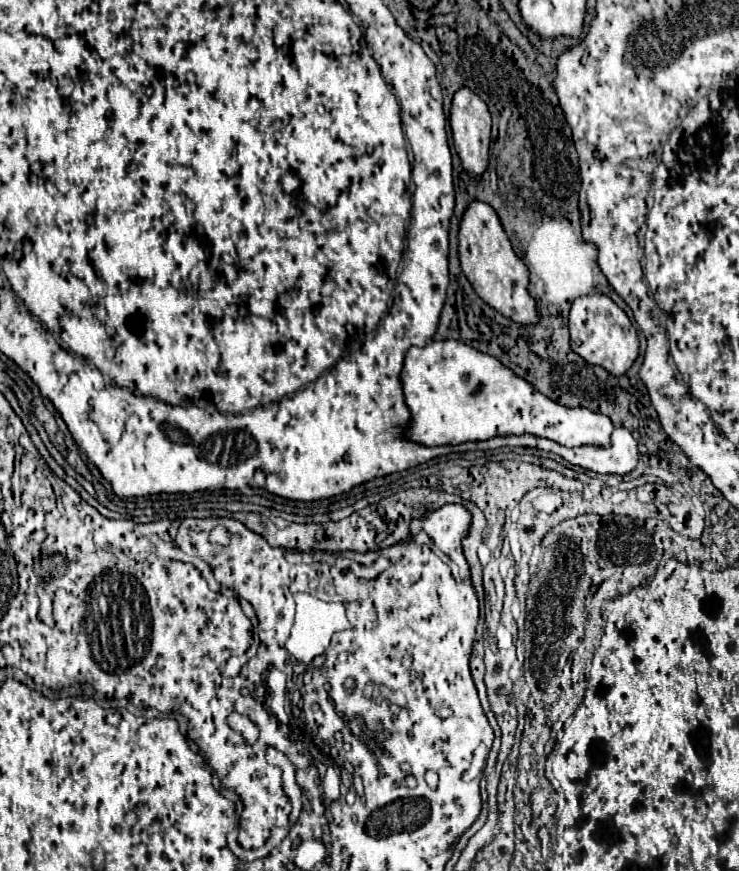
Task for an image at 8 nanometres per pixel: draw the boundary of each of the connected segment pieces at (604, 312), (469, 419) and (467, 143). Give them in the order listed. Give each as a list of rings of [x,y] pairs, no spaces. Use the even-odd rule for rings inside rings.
[[[603,294],[581,296],[571,304],[569,312],[571,350],[577,352],[585,362],[603,366],[613,376],[623,376],[639,356],[639,336],[629,316]]]
[[[461,340],[409,348],[401,380],[405,402],[411,410],[407,436],[425,446],[487,440],[499,434],[535,434],[563,446],[607,446],[613,432],[609,416],[589,408],[567,408],[549,400],[495,356],[479,352]]]
[[[459,88],[451,100],[449,122],[453,132],[453,146],[461,156],[465,170],[471,176],[481,176],[483,170],[487,168],[487,154],[489,154],[489,142],[491,142],[491,114],[487,104],[469,88]]]

